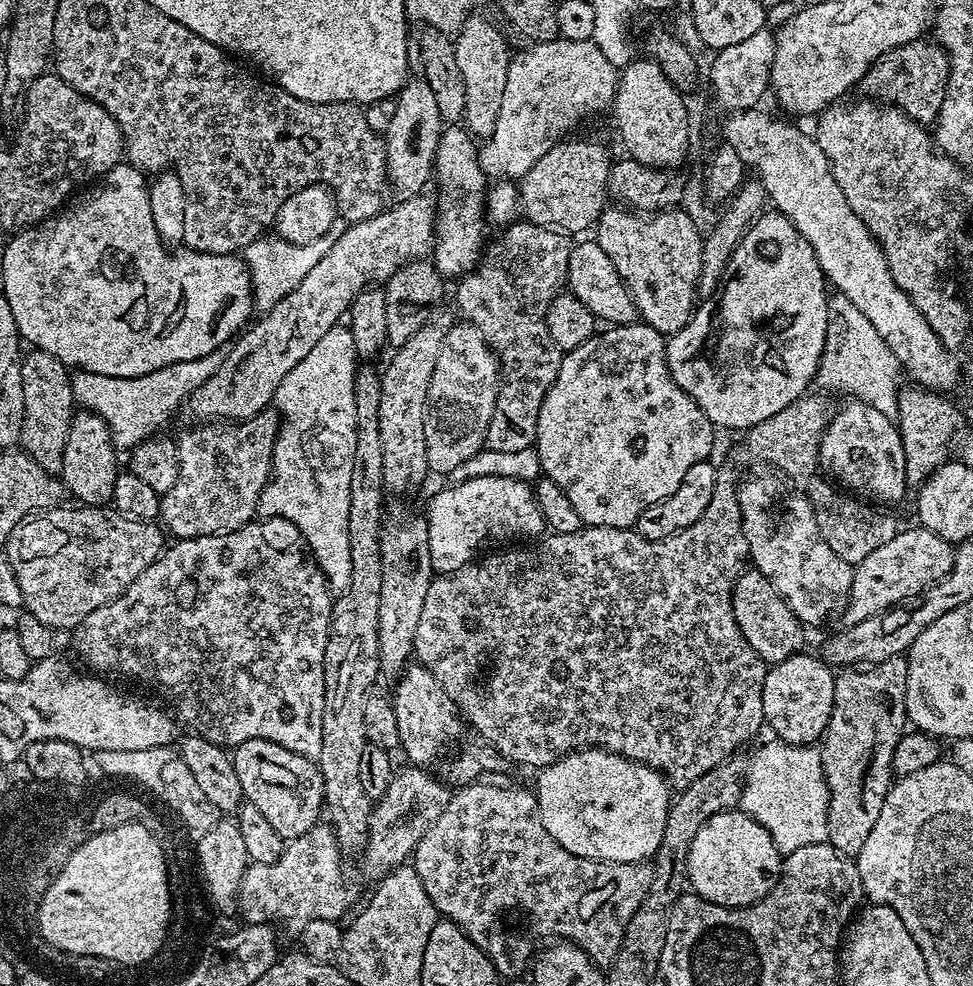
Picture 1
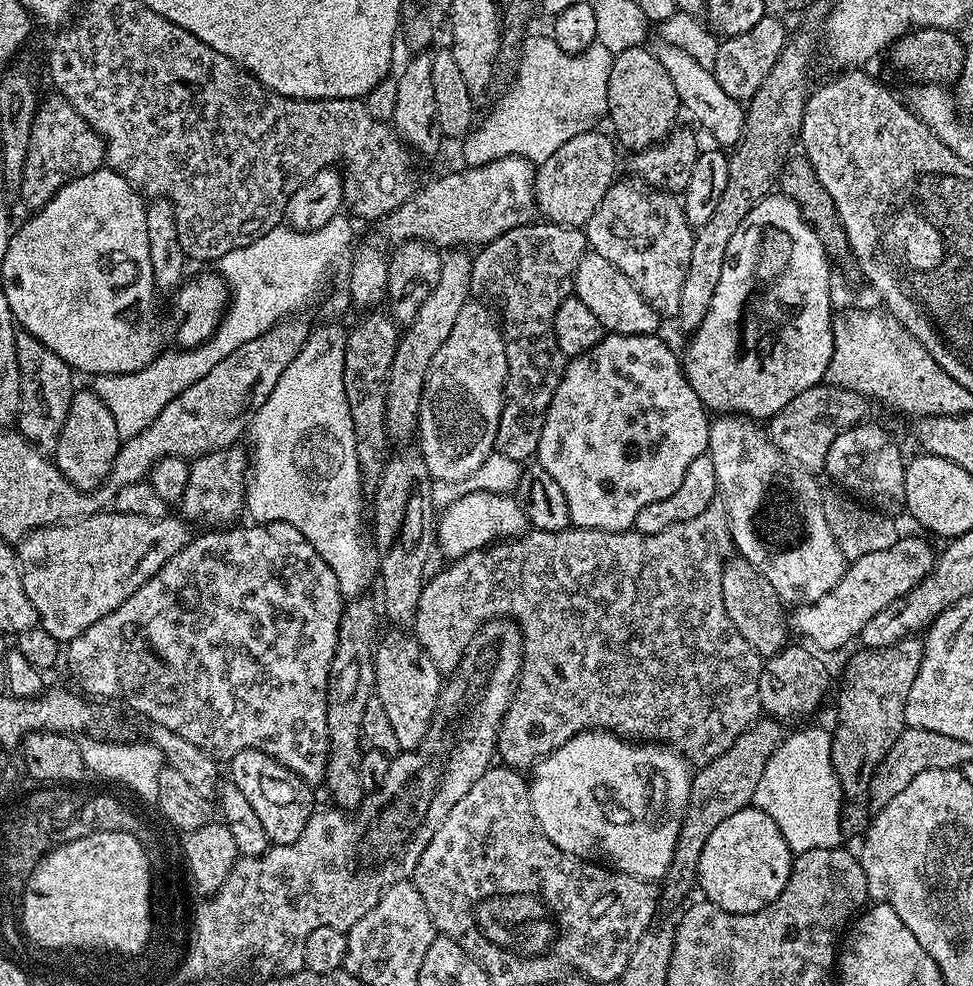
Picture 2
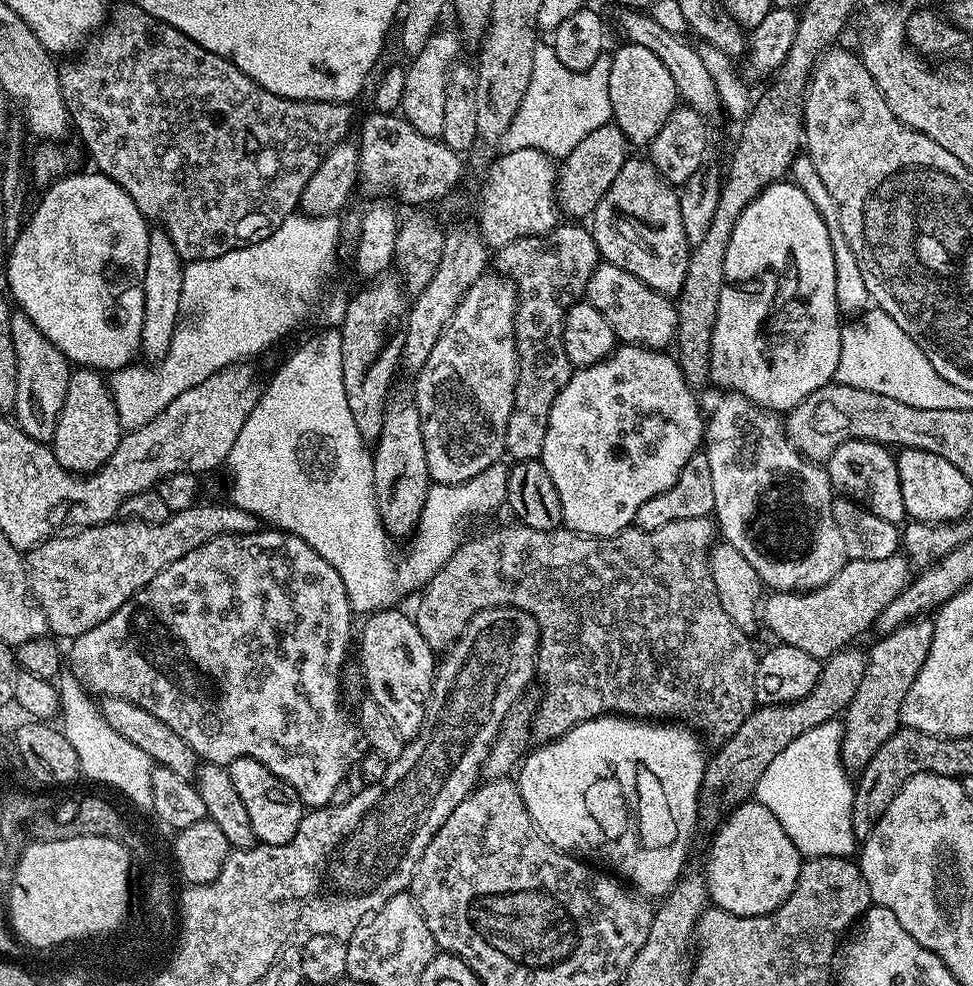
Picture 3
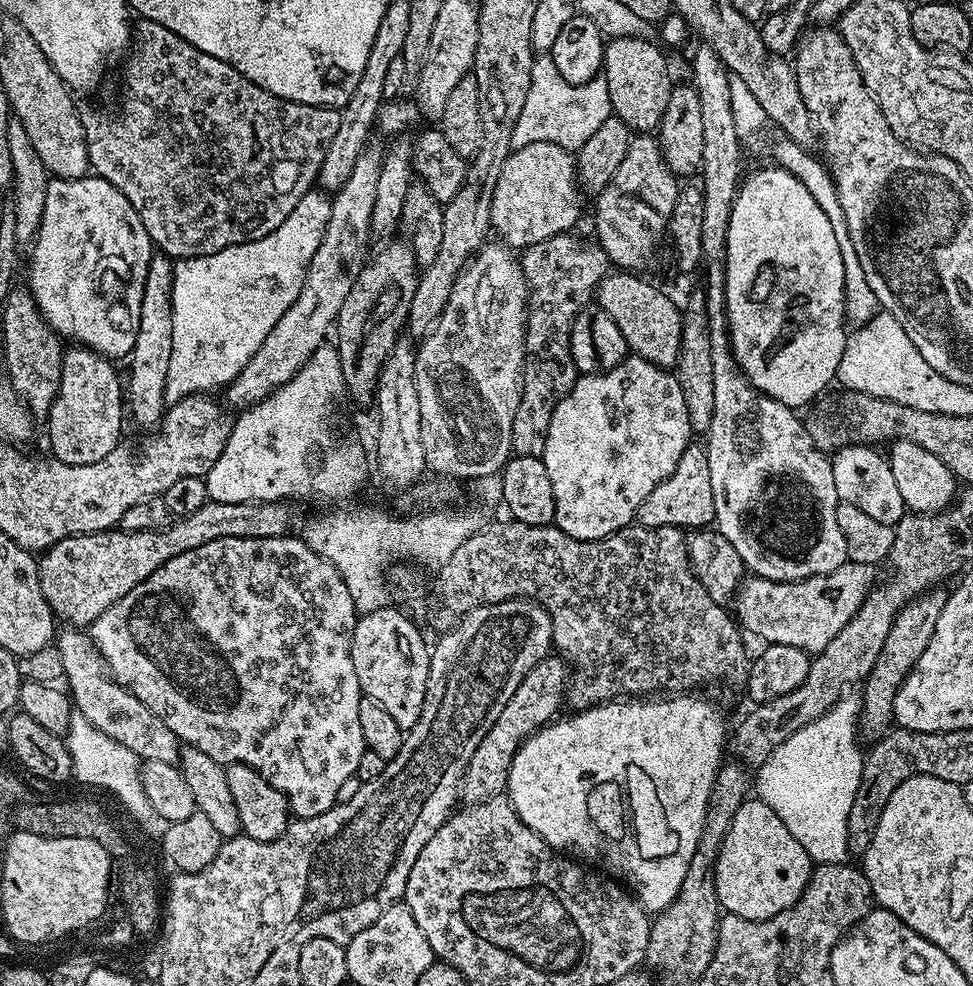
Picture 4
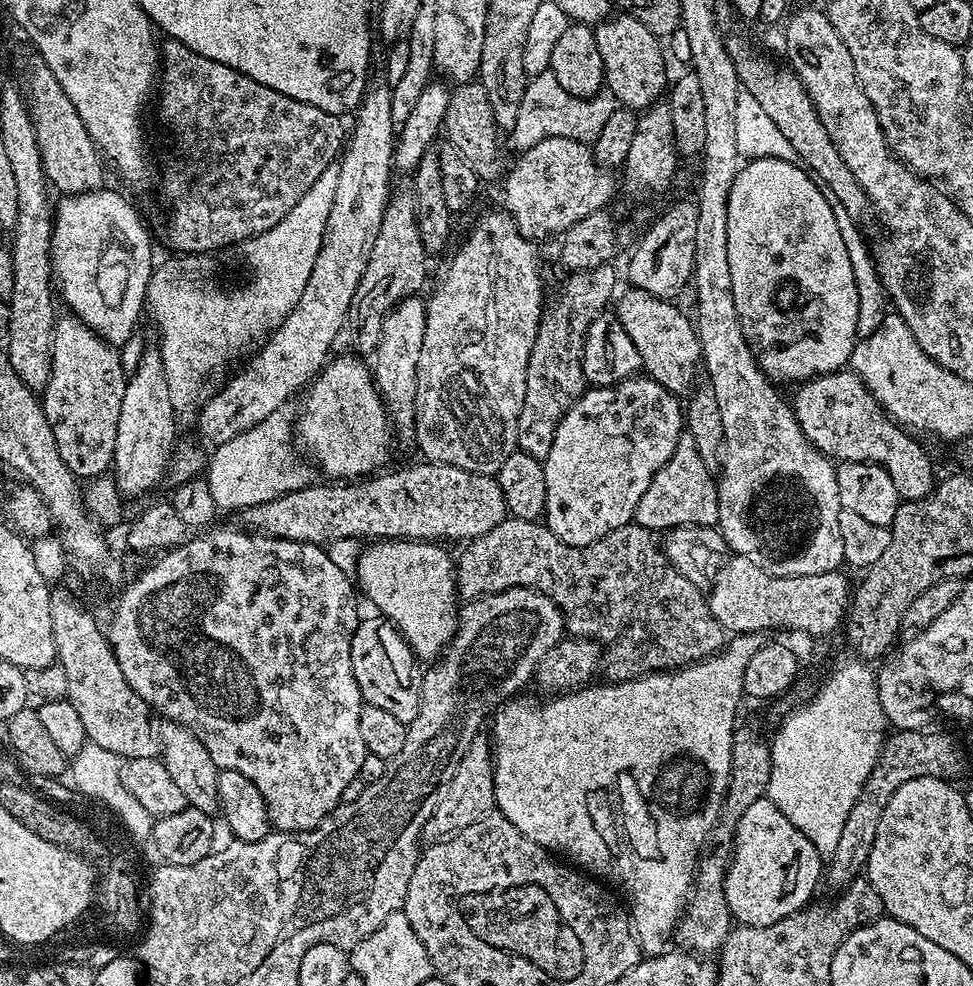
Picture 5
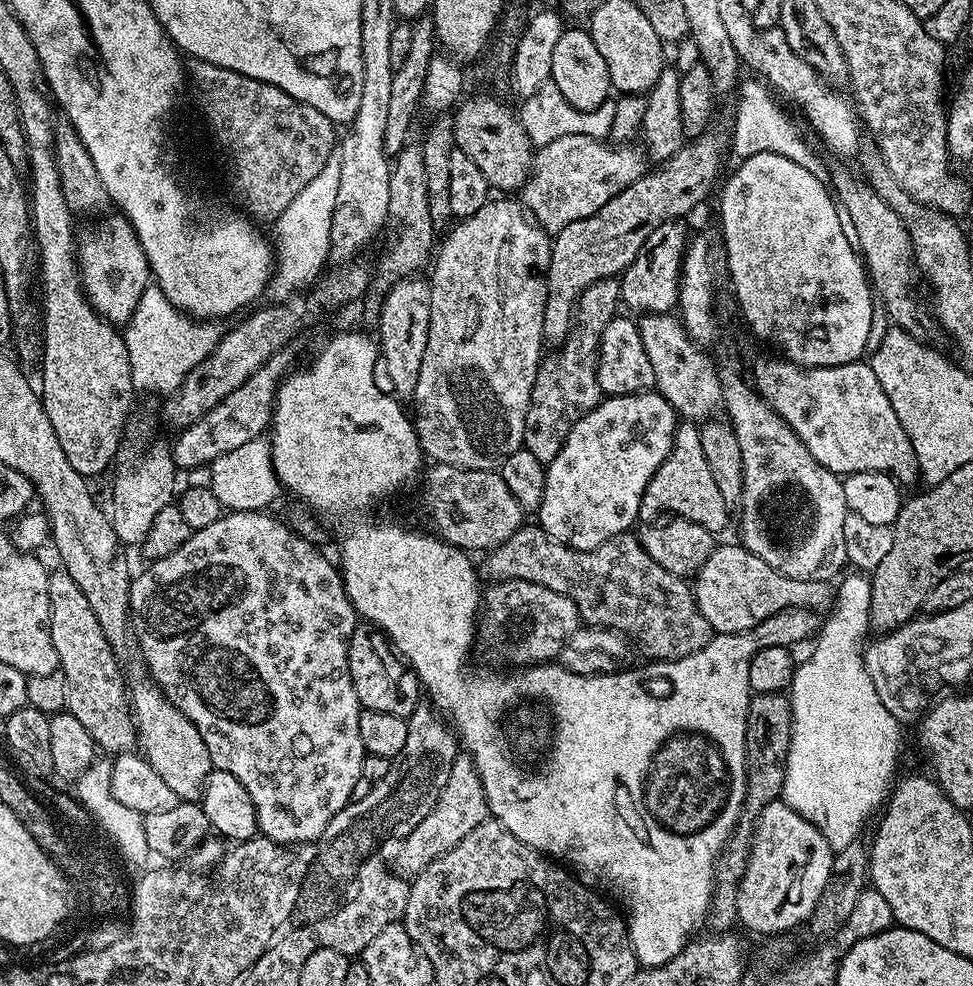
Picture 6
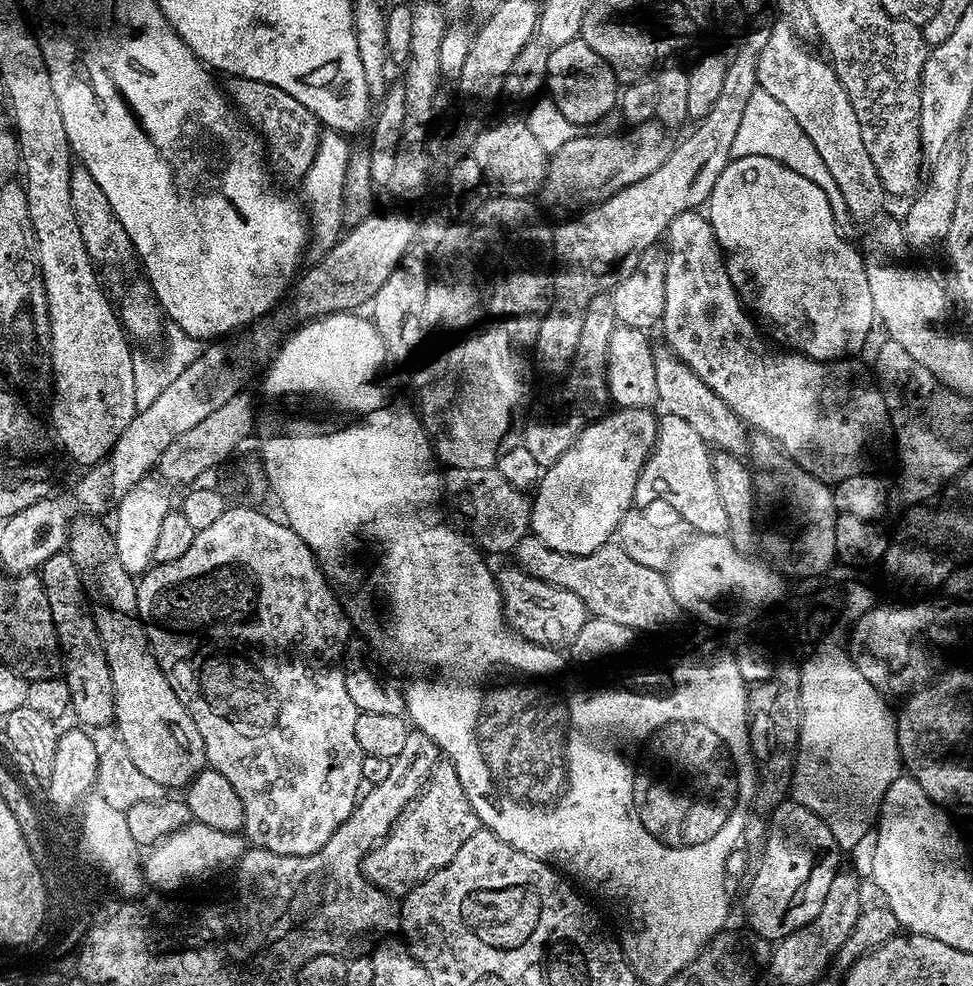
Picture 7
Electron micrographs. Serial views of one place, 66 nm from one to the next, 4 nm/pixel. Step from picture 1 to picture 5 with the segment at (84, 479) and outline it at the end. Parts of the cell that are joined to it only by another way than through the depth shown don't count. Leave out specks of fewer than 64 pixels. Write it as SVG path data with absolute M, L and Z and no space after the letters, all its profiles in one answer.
M64 314L59 317L56 321L56 327L52 334L52 374L50 376L50 382L48 383L47 387L44 388L42 393L42 403L44 405L44 413L46 414L46 418L50 422L50 430L54 430L54 442L58 442L58 454L62 454L62 462L66 462L66 466L70 466L70 470L73 472L75 476L78 478L85 478L84 476L88 476L87 478L95 478L97 476L105 475L112 468L112 459L114 458L114 438L118 438L118 414L122 414L122 394L126 394L126 386L129 382L129 377L126 375L126 368L124 372L124 364L120 361L120 356L115 347L113 345L107 344L105 340L97 334L94 330L90 330L90 326L86 326L83 324L81 320L78 319L77 316L71 314Z

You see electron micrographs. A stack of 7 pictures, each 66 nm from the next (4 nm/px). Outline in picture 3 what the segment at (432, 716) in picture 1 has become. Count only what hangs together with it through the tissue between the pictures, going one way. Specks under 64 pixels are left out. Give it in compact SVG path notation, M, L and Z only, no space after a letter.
M389 606L381 611L371 613L364 624L364 629L359 629L358 644L360 640L360 665L359 671L364 677L364 686L367 695L392 719L398 734L402 734L405 742L413 740L426 718L428 699L432 693L432 683L436 677L438 663L437 653L422 638L422 630L418 630L415 619L404 612L399 612L399 607Z

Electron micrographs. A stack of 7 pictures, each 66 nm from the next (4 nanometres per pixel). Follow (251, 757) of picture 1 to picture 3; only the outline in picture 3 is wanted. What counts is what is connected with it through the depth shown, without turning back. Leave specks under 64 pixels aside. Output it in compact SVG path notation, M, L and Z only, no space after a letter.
M238 758L227 765L227 770L230 782L234 782L234 790L238 790L238 798L242 798L242 803L246 806L246 814L250 814L250 824L254 826L257 841L270 846L282 846L290 842L290 838L298 834L298 826L306 811L294 786L266 770L266 766L254 758Z

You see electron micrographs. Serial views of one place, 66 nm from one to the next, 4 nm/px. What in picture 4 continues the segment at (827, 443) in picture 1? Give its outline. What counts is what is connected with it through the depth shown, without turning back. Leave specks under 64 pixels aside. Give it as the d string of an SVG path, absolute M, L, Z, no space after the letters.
M848 442L831 457L831 461L834 490L841 504L858 506L858 510L870 514L870 518L893 526L905 516L902 494L898 494L898 486L894 483L894 470L888 465L888 457L883 451L880 453L863 442Z

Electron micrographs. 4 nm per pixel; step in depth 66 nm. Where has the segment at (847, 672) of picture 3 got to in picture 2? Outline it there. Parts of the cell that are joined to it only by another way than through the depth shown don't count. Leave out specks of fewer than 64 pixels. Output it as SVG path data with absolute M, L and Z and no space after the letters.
M775 718L757 719L746 731L738 734L738 738L734 738L734 746L730 746L726 754L718 754L714 762L703 765L693 775L688 807L684 809L684 821L674 846L674 858L662 881L664 889L661 887L658 892L658 900L663 907L665 904L668 908L679 909L685 903L684 895L697 883L698 858L702 856L702 846L706 846L706 838L714 826L718 826L718 822L726 822L730 814L738 814L738 810L752 804L752 795L762 778L762 770L786 735L785 729L780 728L783 728L781 721Z

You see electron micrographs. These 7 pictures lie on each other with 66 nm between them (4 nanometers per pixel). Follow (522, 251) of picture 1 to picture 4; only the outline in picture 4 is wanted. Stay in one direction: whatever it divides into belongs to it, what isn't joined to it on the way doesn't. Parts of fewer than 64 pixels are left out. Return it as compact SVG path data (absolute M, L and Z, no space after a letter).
M576 234L534 242L534 246L523 249L519 261L528 283L528 320L524 323L524 385L518 414L514 414L512 451L518 456L543 457L550 418L578 375L570 354L572 323L608 275L610 261L603 248L591 248Z

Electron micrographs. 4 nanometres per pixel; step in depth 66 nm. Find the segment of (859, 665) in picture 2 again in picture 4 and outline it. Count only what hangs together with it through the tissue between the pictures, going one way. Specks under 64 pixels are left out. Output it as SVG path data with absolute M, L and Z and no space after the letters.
M933 586L921 596L909 602L894 618L894 626L890 626L890 634L886 634L886 642L882 646L882 654L878 654L878 662L874 662L874 670L870 670L867 680L863 681L862 699L860 702L859 731L871 738L879 738L889 731L893 723L892 711L894 698L908 676L910 670L922 656L922 650L930 646L930 638L934 638L934 626L938 626L938 614L942 614L942 606L946 606L949 589L944 586Z

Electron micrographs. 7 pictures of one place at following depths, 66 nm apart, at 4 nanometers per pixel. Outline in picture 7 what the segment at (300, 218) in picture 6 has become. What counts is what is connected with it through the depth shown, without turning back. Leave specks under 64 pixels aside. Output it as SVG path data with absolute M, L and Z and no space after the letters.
M321 131L318 154L314 154L314 162L310 162L310 170L306 170L302 181L304 187L302 200L306 205L307 219L310 221L310 243L306 252L309 257L312 255L313 261L320 260L335 246L345 227L344 183L346 166L353 153L350 147L348 148L348 140L349 137L343 132Z

